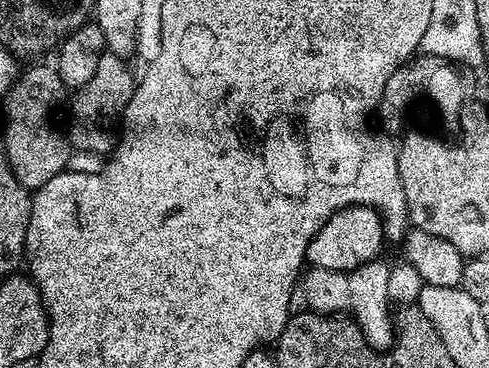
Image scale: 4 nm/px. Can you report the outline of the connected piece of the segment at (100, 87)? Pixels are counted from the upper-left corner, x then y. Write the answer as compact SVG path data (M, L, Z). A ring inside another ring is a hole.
M105 50L102 59L98 62L98 71L94 73L94 78L90 78L90 82L86 82L86 86L75 89L70 96L70 107L68 112L68 128L66 124L66 135L69 145L77 152L92 152L94 155L107 157L114 148L114 132L112 136L112 123L117 123L118 117L126 110L126 106L130 102L130 98L134 98L136 93L137 77L132 76L132 72L128 69L129 61L123 56L115 56L113 52Z

